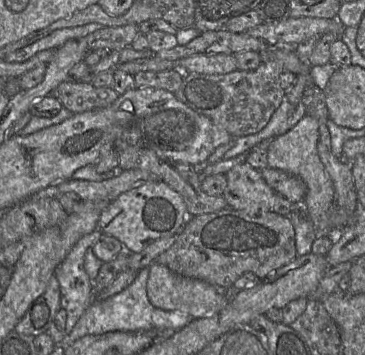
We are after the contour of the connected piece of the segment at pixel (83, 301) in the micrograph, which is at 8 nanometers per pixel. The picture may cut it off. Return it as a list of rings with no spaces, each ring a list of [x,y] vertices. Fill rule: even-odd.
[[[101,230],[83,236],[72,248],[64,261],[56,268],[61,292],[61,307],[67,311],[66,334],[68,335],[82,314],[96,300],[91,279],[85,270],[85,254],[98,240]]]

